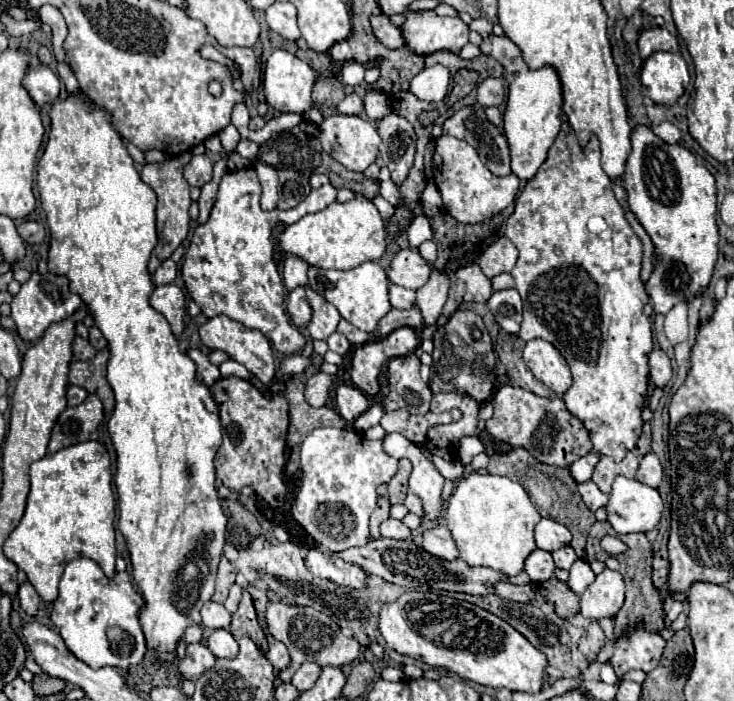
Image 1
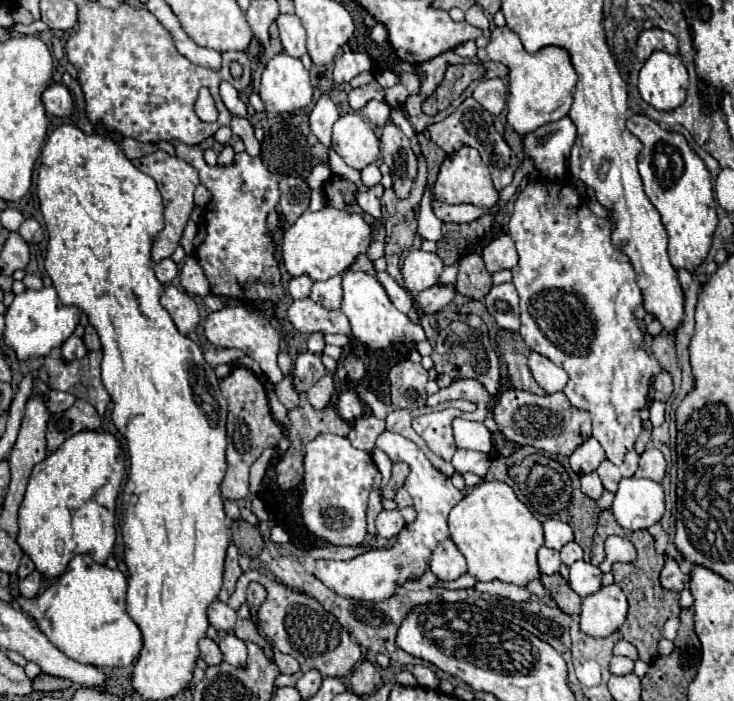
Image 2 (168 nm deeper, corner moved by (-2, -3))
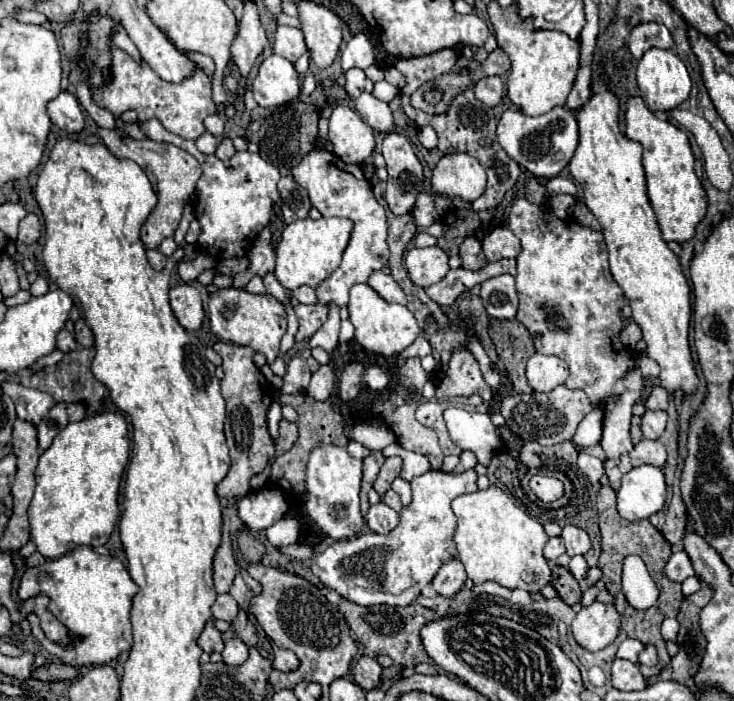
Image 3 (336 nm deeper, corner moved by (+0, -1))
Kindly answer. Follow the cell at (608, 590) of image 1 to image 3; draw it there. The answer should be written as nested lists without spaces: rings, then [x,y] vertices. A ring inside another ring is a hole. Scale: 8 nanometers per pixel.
[[[593,602],[591,606],[577,612],[571,632],[581,648],[597,652],[617,638],[619,626],[619,614],[613,604]]]

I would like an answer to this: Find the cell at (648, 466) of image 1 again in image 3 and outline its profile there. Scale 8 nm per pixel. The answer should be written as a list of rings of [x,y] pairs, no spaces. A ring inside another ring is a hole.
[[[643,438],[631,452],[631,464],[633,466],[641,466],[641,464],[653,464],[657,468],[661,468],[665,464],[665,458],[667,458],[667,452],[665,452],[665,446],[657,440],[647,440]]]

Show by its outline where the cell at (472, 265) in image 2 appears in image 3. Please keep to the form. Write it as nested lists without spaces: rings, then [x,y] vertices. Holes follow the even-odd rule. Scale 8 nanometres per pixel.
[[[467,236],[459,248],[459,256],[463,260],[463,268],[469,270],[479,270],[487,264],[485,254],[481,250],[481,242],[475,236]]]

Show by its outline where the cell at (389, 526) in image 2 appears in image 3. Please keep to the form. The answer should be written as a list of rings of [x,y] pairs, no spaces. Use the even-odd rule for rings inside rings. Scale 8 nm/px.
[[[379,502],[369,508],[369,512],[365,514],[365,522],[369,530],[377,534],[387,534],[397,526],[399,514],[393,508],[389,508],[385,502]]]

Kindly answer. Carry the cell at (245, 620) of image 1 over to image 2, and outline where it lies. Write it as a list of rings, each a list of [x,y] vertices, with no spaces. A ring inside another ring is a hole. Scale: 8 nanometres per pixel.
[[[243,604],[243,606],[237,610],[235,636],[237,636],[237,638],[241,638],[241,640],[245,640],[245,642],[247,642],[247,640],[251,640],[251,642],[255,642],[255,644],[262,649],[270,646],[269,642],[259,634],[259,630],[257,630],[255,622],[251,620],[251,612],[249,612],[249,606],[247,606],[247,604]]]

